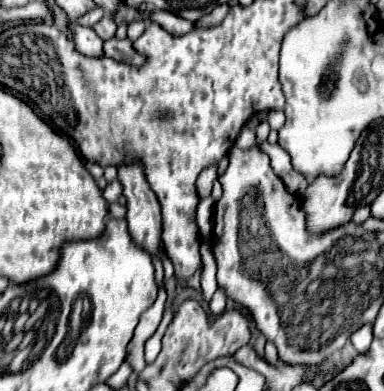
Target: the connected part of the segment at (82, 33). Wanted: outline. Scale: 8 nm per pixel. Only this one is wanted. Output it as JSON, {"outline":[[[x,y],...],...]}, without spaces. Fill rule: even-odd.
{"outline":[[[70,23],[70,29],[76,31],[76,49],[84,55],[102,55],[102,39],[94,33],[92,27],[82,27]]]}

